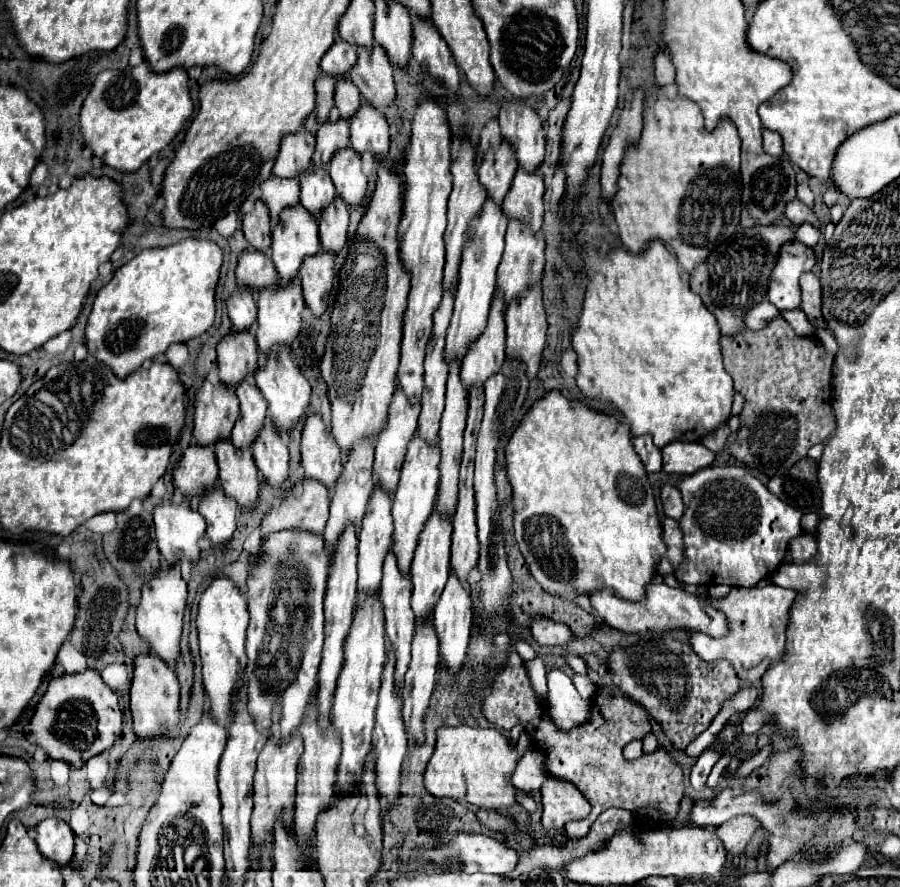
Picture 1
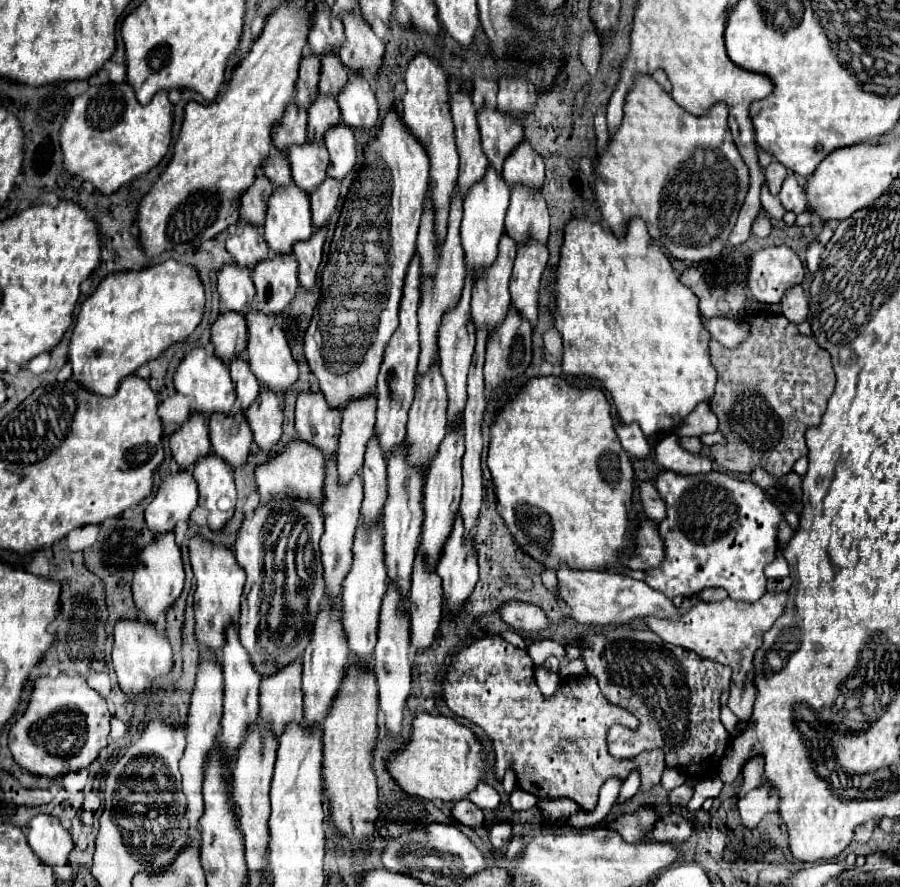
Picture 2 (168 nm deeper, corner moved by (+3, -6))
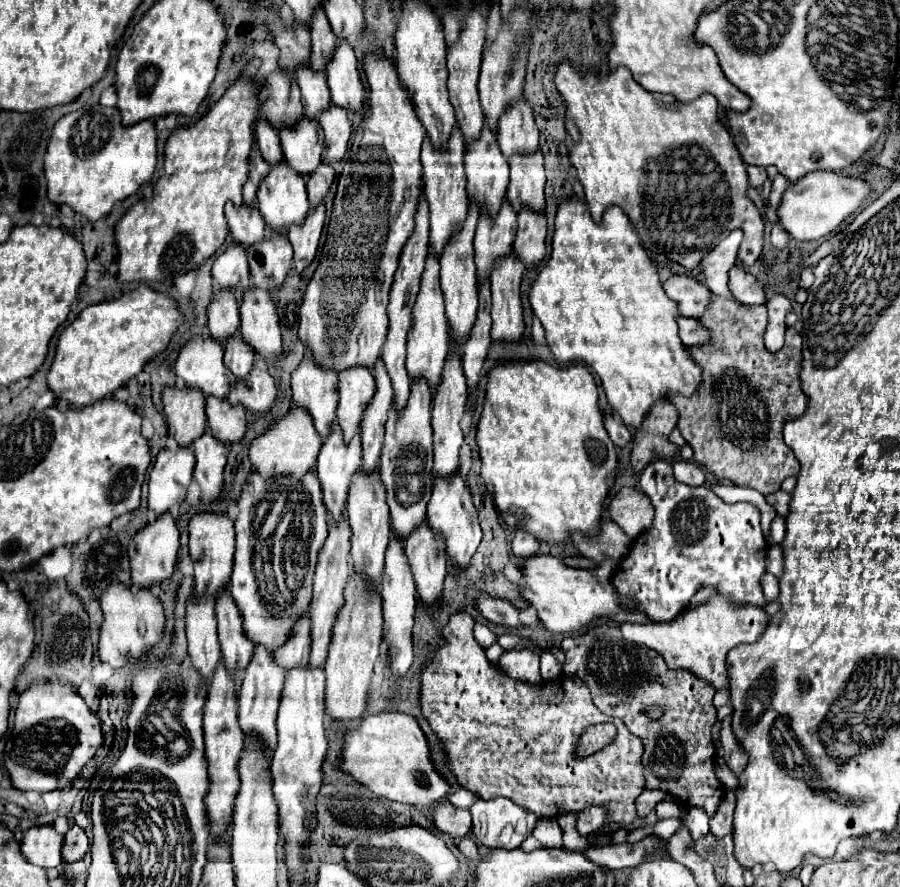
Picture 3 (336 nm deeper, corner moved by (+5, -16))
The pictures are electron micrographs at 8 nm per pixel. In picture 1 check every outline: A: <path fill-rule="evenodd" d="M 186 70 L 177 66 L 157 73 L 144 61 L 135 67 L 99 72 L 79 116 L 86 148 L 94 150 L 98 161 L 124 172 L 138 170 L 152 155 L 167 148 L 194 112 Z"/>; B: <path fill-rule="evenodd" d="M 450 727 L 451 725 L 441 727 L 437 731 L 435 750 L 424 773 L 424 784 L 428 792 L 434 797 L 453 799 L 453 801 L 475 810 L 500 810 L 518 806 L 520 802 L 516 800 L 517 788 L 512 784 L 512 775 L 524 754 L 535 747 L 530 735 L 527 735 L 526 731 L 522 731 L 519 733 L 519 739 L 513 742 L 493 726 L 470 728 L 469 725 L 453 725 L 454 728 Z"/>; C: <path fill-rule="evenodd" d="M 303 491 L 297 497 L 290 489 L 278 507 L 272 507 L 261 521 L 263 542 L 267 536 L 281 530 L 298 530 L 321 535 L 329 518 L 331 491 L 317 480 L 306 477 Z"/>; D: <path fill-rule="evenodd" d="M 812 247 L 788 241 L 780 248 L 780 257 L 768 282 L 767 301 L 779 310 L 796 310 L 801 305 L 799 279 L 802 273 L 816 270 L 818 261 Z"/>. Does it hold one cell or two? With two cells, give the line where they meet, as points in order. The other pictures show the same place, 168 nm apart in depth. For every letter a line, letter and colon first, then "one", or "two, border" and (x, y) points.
A: one
B: one
C: one
D: one

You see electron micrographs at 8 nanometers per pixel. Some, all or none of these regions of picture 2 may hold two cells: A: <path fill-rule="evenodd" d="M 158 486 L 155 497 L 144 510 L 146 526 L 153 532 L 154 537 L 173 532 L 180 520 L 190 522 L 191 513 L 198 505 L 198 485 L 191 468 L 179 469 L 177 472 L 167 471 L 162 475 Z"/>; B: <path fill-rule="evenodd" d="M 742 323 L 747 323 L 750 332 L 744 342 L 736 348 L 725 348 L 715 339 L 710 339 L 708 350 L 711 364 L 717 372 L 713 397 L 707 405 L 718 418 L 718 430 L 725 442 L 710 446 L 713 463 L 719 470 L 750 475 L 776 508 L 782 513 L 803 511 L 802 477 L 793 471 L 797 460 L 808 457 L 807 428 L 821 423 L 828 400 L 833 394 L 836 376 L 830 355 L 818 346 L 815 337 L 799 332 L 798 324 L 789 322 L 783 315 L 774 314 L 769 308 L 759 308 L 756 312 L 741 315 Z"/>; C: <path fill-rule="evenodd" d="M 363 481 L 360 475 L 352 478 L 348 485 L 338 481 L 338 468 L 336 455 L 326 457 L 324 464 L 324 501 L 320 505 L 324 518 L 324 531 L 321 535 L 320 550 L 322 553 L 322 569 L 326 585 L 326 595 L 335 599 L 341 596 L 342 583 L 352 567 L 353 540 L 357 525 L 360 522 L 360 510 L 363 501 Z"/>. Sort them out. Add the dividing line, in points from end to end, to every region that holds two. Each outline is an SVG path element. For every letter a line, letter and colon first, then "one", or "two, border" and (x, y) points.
A: one
B: two, border (792, 471), (778, 476), (757, 466), (750, 474)
C: one

